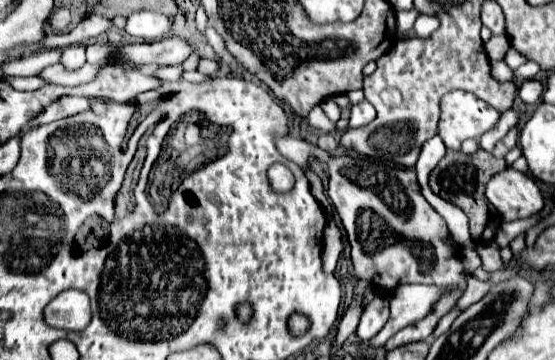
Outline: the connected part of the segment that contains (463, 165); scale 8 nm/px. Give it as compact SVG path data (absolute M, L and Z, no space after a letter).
M482 148L474 154L464 154L464 152L454 152L454 150L448 150L446 156L440 160L440 164L430 172L430 188L434 194L438 194L440 198L456 204L458 208L462 208L466 212L466 216L470 218L470 226L472 226L472 238L474 242L490 242L494 240L494 234L496 234L496 228L498 224L490 224L490 202L486 200L484 196L484 188L486 188L486 182L506 170L508 164L506 160L498 160L494 158L492 154L484 152Z

